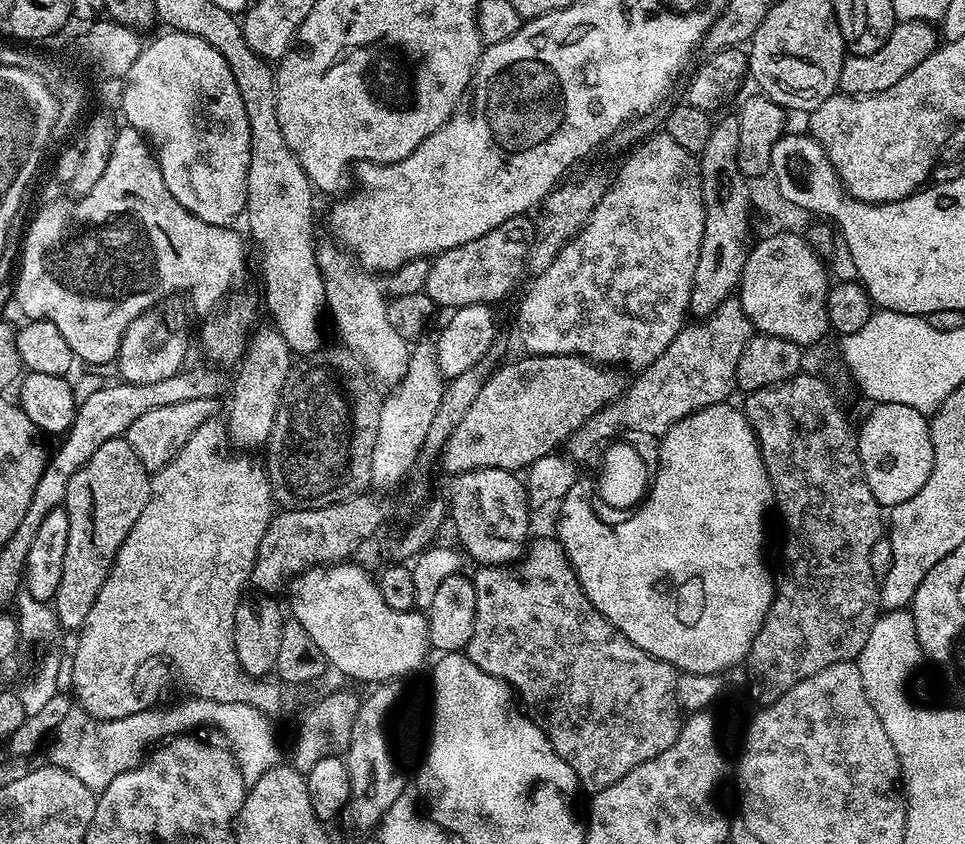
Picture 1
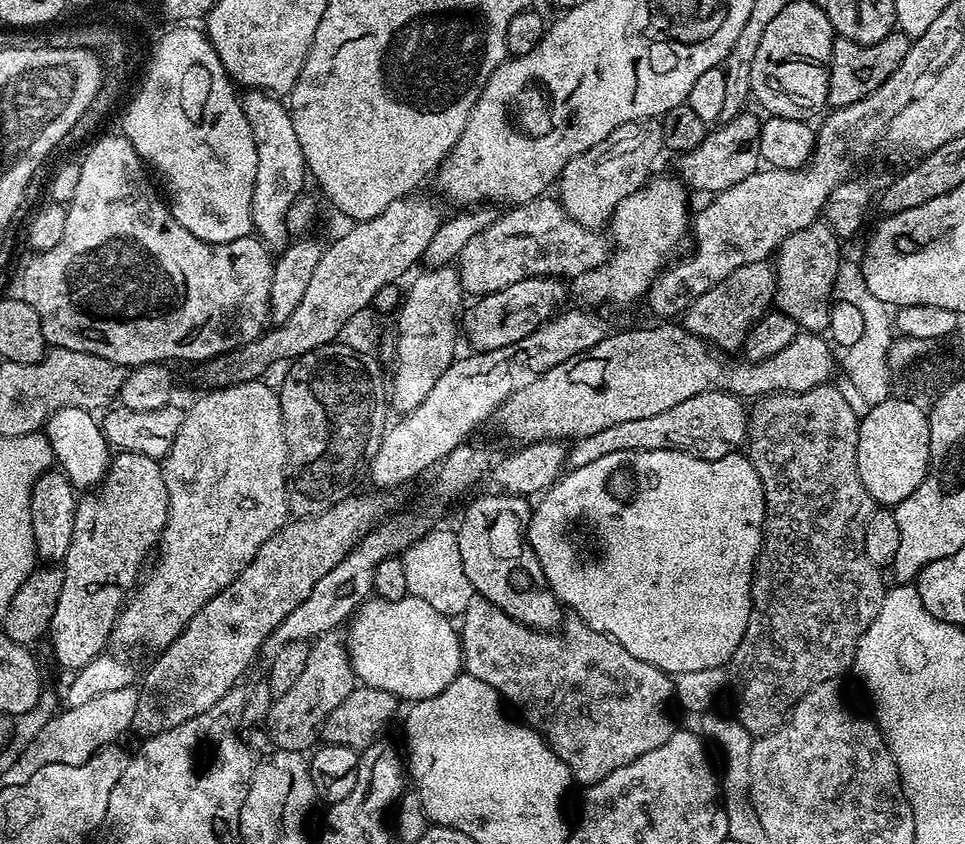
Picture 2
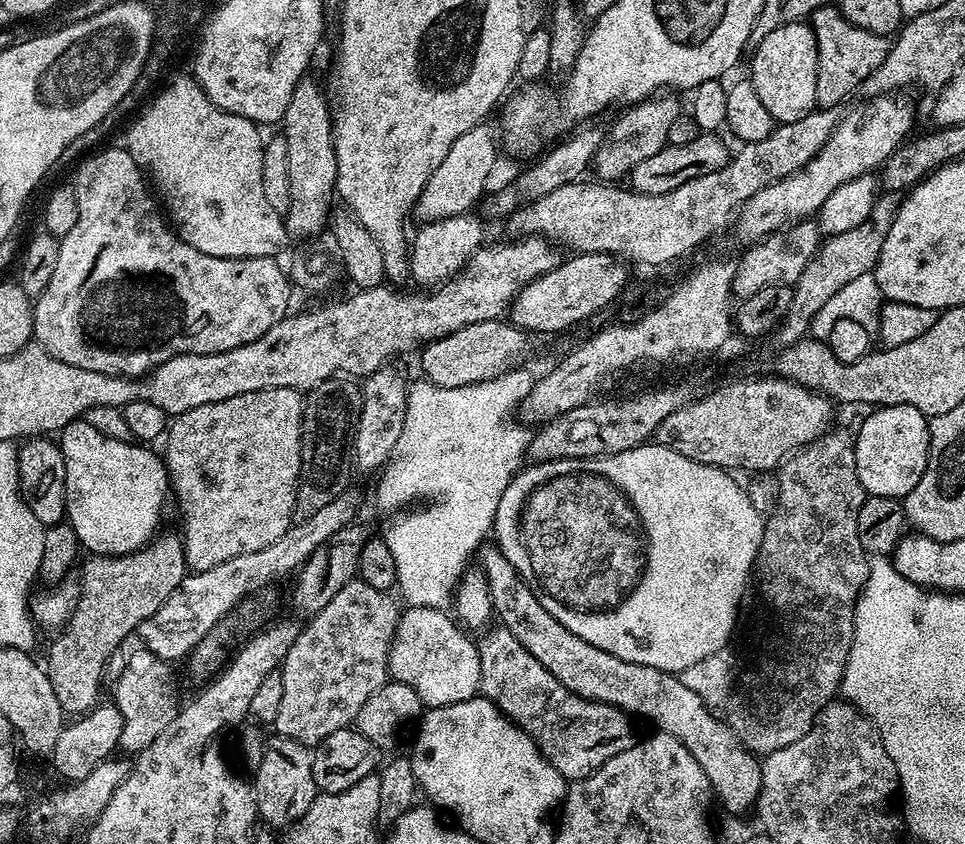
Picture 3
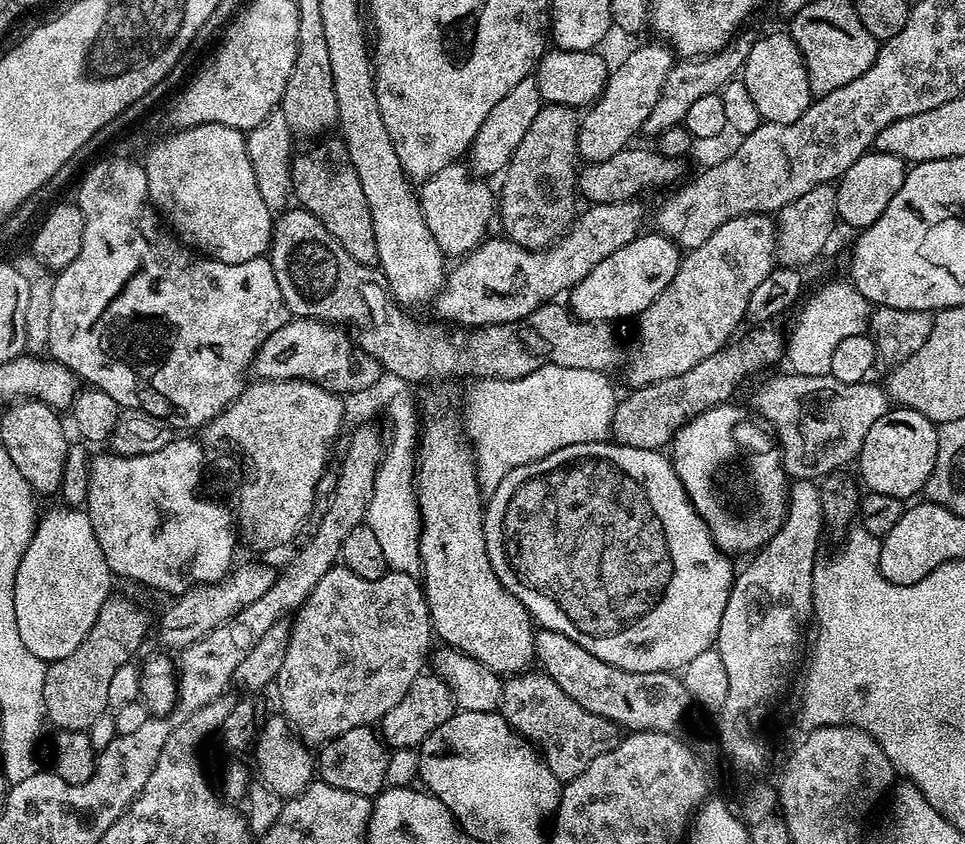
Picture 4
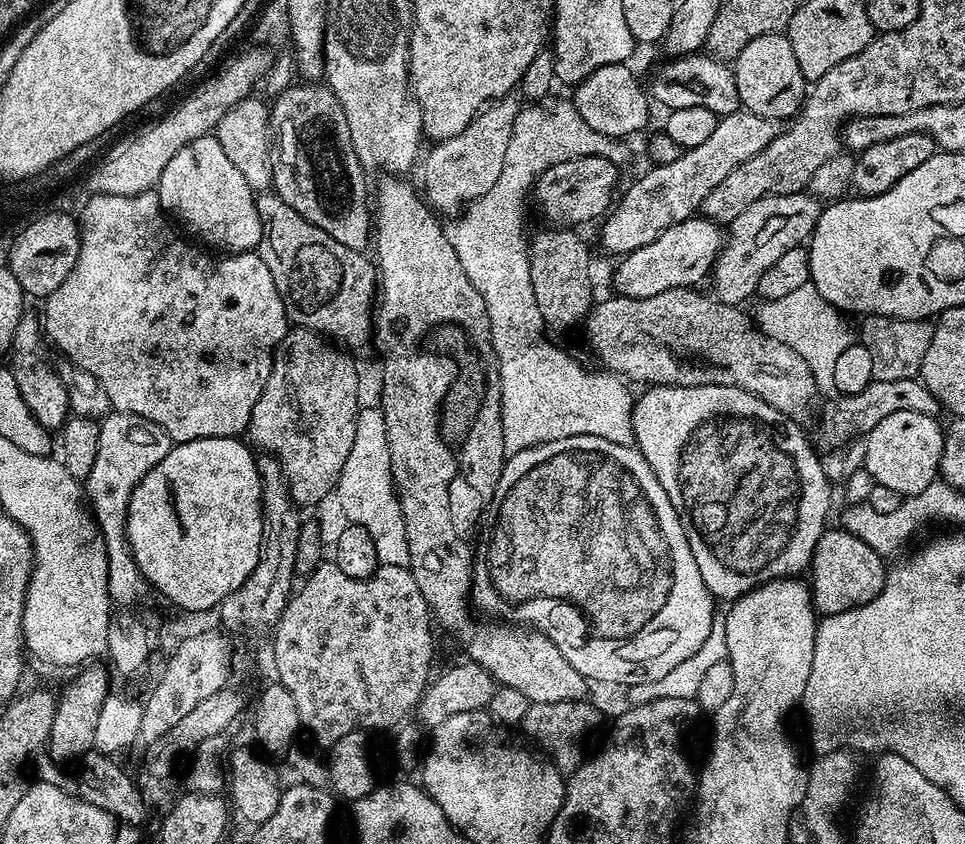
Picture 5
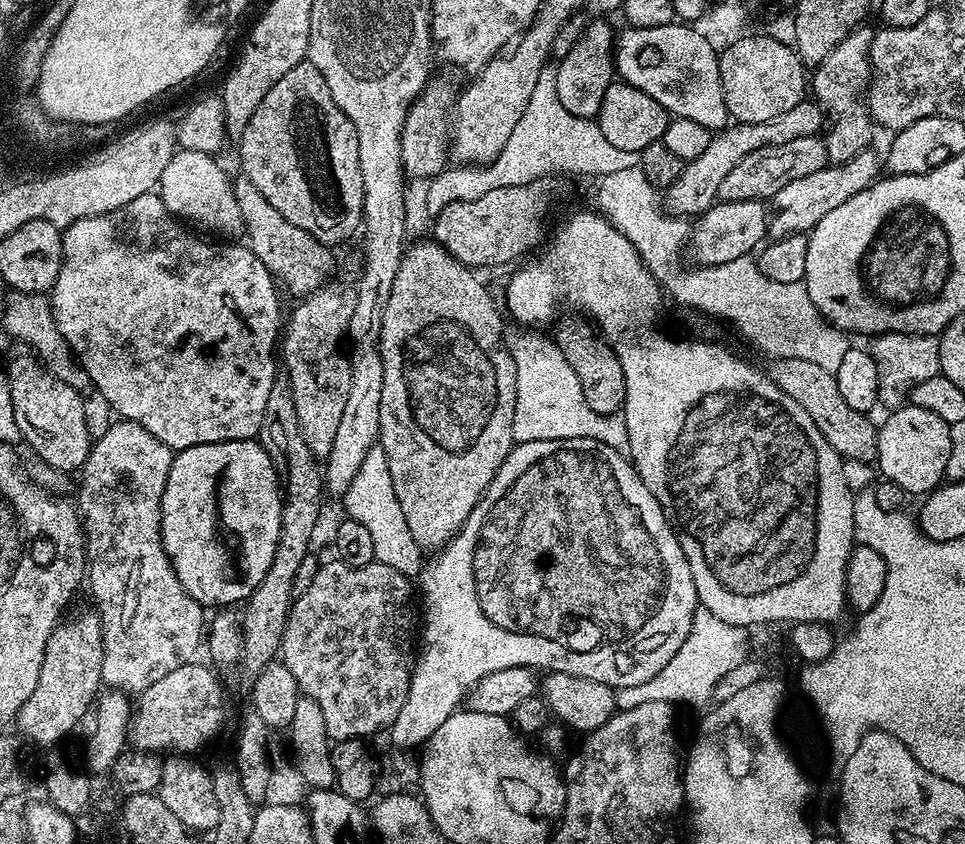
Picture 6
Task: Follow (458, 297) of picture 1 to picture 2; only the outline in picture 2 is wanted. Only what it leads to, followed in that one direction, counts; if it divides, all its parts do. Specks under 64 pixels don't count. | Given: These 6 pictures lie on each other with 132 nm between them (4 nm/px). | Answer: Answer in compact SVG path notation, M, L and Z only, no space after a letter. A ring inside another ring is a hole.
M545 194L537 200L509 207L482 234L474 234L458 257L460 285L469 297L479 298L491 292L500 292L514 282L531 276L575 278L603 264L610 251L609 241L603 231L584 228L560 205L559 199Z

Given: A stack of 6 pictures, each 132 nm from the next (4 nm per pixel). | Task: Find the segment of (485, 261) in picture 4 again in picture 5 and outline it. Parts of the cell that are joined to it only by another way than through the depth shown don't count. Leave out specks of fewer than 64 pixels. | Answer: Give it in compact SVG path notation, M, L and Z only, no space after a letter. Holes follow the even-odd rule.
M739 110L729 116L719 117L714 134L702 146L694 146L681 151L680 157L674 162L669 162L667 166L649 167L650 170L645 176L638 177L629 186L621 202L619 199L619 202L603 217L599 225L601 226L600 240L604 243L605 250L613 252L616 258L623 258L628 253L638 250L638 246L646 246L646 242L654 242L654 238L658 238L662 230L670 230L670 226L678 222L691 220L700 212L706 194L710 194L710 190L714 190L718 182L726 179L726 174L730 174L730 170L742 166L742 162L750 162L754 154L762 154L762 150L766 150L766 146L770 146L770 142L774 142L774 138L778 138L781 131L781 121L774 118L762 118L753 112Z

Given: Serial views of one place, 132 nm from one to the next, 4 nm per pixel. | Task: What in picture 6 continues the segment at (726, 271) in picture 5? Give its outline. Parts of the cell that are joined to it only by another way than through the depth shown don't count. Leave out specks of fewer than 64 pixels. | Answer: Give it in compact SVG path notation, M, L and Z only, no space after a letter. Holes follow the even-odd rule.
M869 150L842 164L814 170L814 174L806 174L806 178L790 182L790 186L782 186L782 190L778 190L778 194L774 194L770 201L768 236L772 240L780 240L795 232L811 233L812 228L818 226L826 214L830 214L830 210L838 210L838 206L854 198L854 194L865 192L871 184L876 183L882 172L881 157L879 160L874 152Z

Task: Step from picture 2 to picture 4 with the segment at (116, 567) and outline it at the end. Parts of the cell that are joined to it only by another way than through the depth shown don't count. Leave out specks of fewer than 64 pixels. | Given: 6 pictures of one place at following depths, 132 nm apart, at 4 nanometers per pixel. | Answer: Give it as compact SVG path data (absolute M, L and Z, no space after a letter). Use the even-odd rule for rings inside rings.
M113 594L102 606L90 634L82 638L82 646L66 658L48 664L44 687L44 715L53 729L83 732L108 709L108 695L120 667L132 656L132 644L140 644L148 632L148 612L132 600Z

